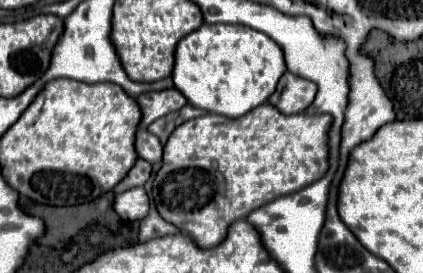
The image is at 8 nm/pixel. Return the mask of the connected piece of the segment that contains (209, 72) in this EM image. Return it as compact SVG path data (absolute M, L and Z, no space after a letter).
M202 24L196 32L184 36L184 42L178 42L172 80L188 104L228 118L240 118L270 98L284 72L286 62L280 46L262 32L238 24Z

